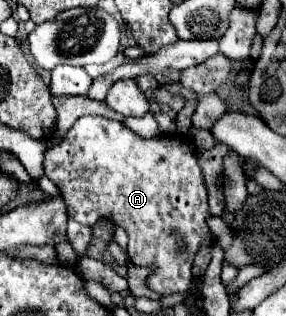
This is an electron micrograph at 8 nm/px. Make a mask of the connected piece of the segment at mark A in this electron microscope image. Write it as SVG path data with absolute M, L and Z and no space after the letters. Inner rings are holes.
M85 115L81 119L77 119L77 123L65 133L65 137L47 149L45 153L45 175L59 187L59 191L63 193L65 197L65 203L67 203L67 213L69 217L77 219L79 223L91 227L97 219L101 217L107 217L111 219L113 223L119 223L121 227L127 229L129 233L129 257L135 265L139 267L147 267L149 269L149 277L147 277L147 285L161 293L161 295L171 295L171 293L177 293L177 291L187 291L191 287L191 265L193 265L193 257L199 249L199 245L205 241L205 239L211 239L211 233L209 233L209 227L205 223L205 219L209 217L209 207L207 207L207 189L205 189L205 183L203 183L203 173L201 173L201 167L197 163L197 157L195 157L195 147L189 143L189 139L185 135L179 135L179 133L169 133L169 135L163 135L159 139L143 139L139 137L137 133L133 133L131 129L127 129L125 125L117 123L117 121L109 121L109 119L103 119L103 117L91 117L91 115ZM179 239L185 241L185 247L181 247L181 243L177 243Z

